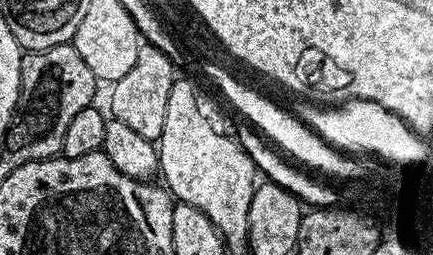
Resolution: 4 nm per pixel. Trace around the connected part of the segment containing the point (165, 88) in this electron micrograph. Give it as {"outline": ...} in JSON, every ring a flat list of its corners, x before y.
{"outline":[[149,42,140,45,133,69,129,69,129,73,125,73,125,77,121,77,110,88,110,114,129,125,129,129,141,133,141,137,158,141,165,125,165,105,169,105,169,89,173,89,177,78,177,72,171,67,174,67,173,60,161,49,155,48]]}

